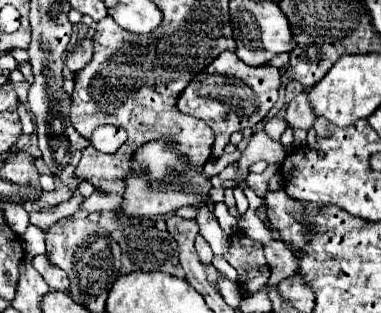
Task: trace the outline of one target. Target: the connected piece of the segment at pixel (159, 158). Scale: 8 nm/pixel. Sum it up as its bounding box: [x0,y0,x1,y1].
[122,142,230,256]

